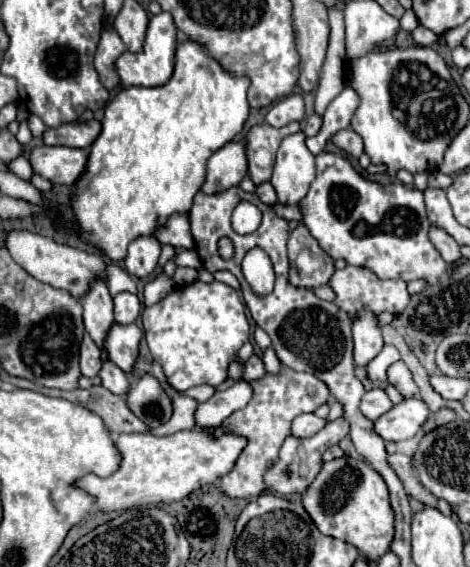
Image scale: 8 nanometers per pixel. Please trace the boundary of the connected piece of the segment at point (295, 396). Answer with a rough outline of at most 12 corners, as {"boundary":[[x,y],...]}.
{"boundary":[[282,368],[212,432],[248,438],[220,478],[228,498],[264,492],[290,422],[330,398],[314,374]]}

